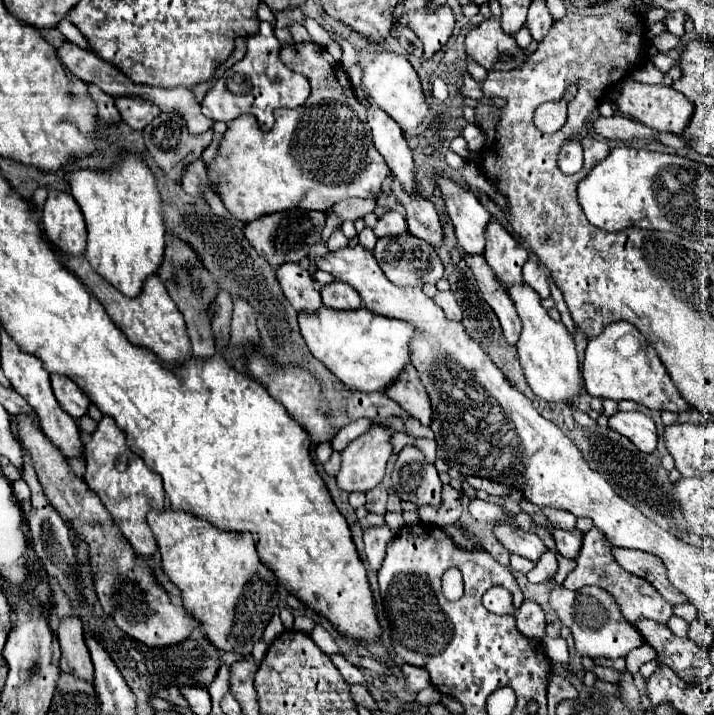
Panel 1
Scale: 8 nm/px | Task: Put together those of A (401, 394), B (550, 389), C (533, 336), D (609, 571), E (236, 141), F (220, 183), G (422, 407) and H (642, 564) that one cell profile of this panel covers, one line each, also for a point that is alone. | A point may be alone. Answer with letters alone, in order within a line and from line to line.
A G
B C
D
E F
H

